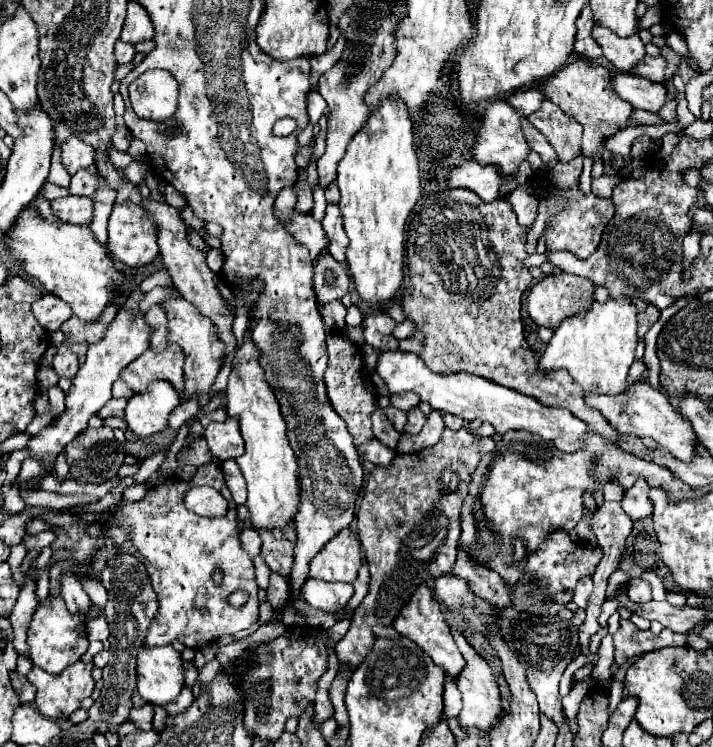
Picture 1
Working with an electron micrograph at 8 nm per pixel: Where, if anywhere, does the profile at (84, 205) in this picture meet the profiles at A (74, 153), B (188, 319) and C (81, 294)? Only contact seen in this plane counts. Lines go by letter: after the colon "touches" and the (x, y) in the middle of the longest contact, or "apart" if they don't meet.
A: apart
B: apart
C: touches (72, 223)

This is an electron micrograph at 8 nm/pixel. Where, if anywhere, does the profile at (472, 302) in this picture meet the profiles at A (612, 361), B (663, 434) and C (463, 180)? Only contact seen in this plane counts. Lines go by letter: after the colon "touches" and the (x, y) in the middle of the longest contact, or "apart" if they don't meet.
A: touches (564, 370)
B: touches (601, 415)
C: touches (474, 192)

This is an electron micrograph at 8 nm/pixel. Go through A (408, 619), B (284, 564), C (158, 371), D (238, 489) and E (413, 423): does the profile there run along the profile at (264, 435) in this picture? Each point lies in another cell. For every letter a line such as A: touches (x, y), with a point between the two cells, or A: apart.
A: apart
B: touches (273, 529)
C: apart
D: touches (243, 479)
E: apart

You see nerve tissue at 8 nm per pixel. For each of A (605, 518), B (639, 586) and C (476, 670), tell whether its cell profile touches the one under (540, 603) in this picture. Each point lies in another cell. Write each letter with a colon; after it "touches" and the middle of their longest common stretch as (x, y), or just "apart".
A: touches (600, 561)
B: apart
C: apart

